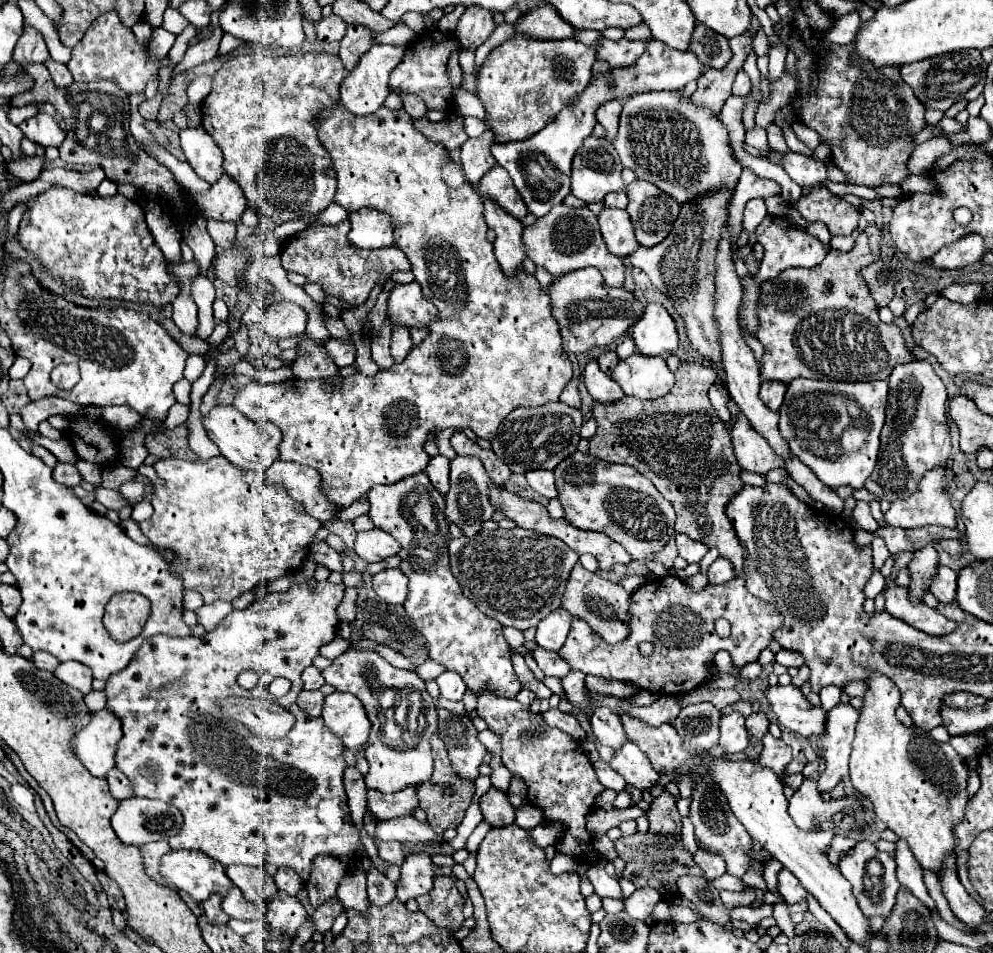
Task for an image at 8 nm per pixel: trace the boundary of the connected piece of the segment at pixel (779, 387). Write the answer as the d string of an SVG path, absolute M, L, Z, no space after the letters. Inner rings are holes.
M763 381L763 383L761 383L759 397L761 397L761 401L763 401L769 409L779 411L779 407L781 407L781 403L783 403L783 395L785 395L785 385L783 385L783 383L779 383L779 381Z

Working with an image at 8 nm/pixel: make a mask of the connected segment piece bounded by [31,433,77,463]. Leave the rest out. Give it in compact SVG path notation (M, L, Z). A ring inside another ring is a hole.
M31 433L31 437L33 437L39 445L43 445L45 449L49 449L59 461L65 461L65 463L75 463L75 461L77 461L77 455L75 455L75 451L73 451L73 447L71 447L71 441L69 441L67 437L63 437L63 439L59 439L59 441L51 441L51 439L47 439L47 437L43 437L43 435L35 435L35 433Z

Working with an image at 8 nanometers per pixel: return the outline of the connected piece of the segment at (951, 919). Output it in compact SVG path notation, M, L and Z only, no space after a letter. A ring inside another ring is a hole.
M923 869L923 881L925 881L925 885L927 885L929 895L935 899L935 903L937 903L937 909L939 909L941 917L943 917L947 923L951 923L951 925L959 927L962 931L968 932L966 924L961 922L957 919L957 917L955 917L955 915L953 915L953 913L951 913L951 909L949 909L949 905L947 905L945 897L943 897L943 893L941 893L941 889L939 889L939 879L937 879L935 871Z

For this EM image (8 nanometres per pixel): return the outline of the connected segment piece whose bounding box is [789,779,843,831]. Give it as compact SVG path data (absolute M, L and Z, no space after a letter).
M805 779L803 785L793 793L789 799L789 813L795 825L805 831L815 831L817 823L823 823L825 819L833 817L835 813L843 811L835 799L823 801L821 793L817 791L817 785L813 779Z

